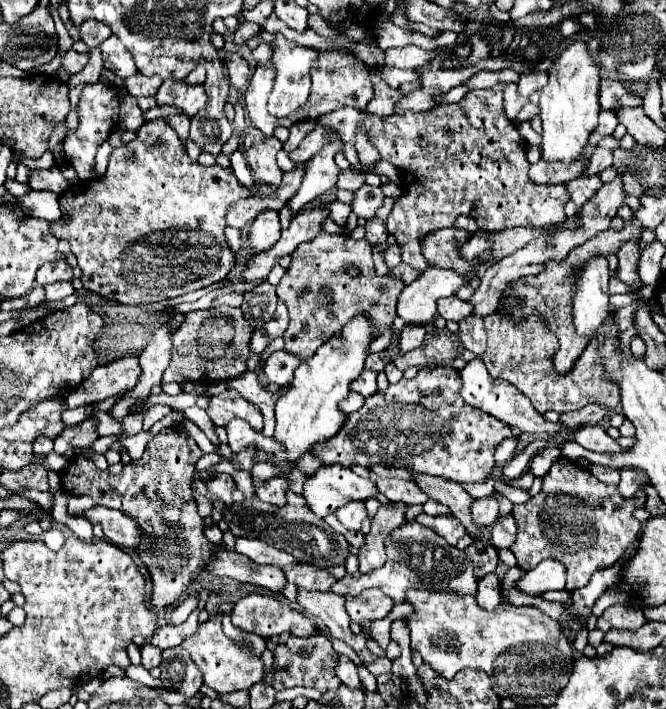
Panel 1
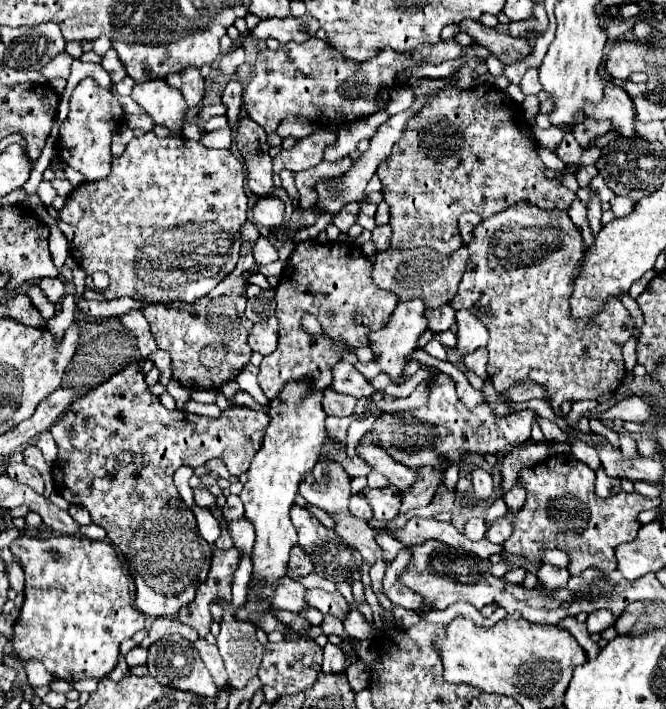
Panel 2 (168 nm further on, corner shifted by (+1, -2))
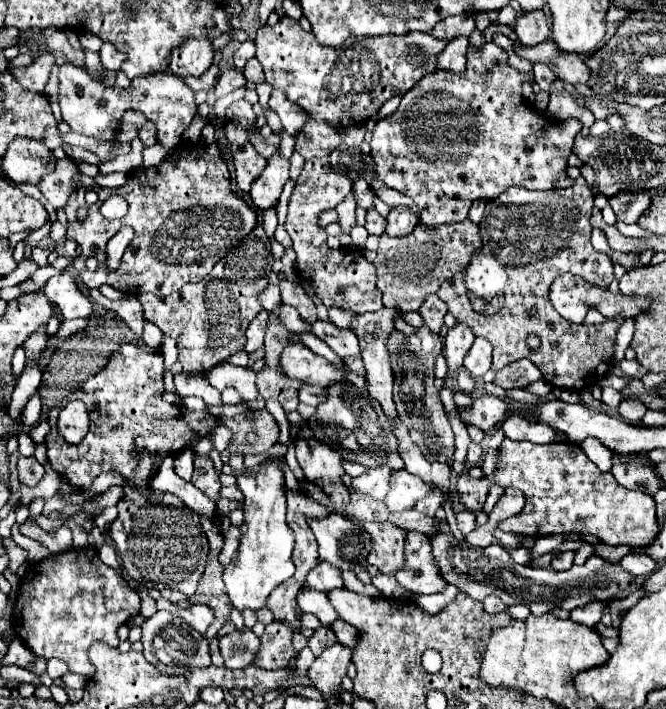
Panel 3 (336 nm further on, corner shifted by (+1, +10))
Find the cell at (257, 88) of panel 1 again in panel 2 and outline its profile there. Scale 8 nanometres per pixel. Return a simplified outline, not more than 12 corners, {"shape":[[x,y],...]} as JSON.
{"shape":[[324,40],[258,52],[244,106],[266,134],[286,116],[350,124],[386,108],[422,62]]}

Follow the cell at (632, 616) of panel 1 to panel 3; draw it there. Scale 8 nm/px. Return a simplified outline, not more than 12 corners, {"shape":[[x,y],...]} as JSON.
{"shape":[[590,602],[570,612],[570,620],[594,626],[604,610],[602,602]]}

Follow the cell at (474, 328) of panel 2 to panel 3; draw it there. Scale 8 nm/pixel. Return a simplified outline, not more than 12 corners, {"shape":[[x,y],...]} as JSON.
{"shape":[[456,324],[444,336],[442,356],[448,370],[444,384],[456,382],[464,356],[474,342],[466,324]]}

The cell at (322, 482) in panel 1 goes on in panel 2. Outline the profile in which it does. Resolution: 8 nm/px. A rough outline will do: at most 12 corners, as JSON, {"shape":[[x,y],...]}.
{"shape":[[366,486],[358,494],[374,518],[398,516],[400,490]]}

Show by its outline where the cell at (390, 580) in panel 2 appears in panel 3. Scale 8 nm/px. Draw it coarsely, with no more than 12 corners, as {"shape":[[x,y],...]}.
{"shape":[[408,534],[396,580],[412,594],[448,586],[424,534]]}

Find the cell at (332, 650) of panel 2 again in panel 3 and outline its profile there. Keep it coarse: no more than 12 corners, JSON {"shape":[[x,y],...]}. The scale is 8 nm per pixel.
{"shape":[[326,626],[314,630],[308,646],[316,656],[336,642]]}

